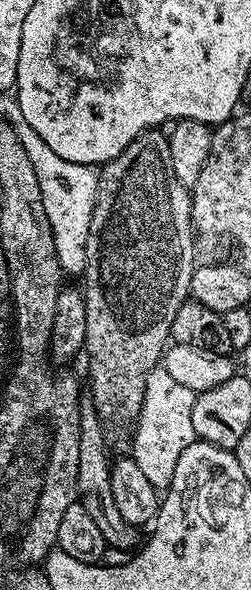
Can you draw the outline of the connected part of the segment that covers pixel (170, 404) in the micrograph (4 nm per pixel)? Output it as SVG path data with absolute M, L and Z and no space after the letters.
M165 366L154 367L147 374L142 407L136 412L138 425L134 428L132 459L136 466L140 466L144 478L148 478L148 482L152 482L154 488L169 489L176 474L176 462L180 462L180 454L184 454L184 450L188 450L188 446L195 443L196 437L192 430L192 406L195 395L188 386L176 382L176 378L172 378Z

